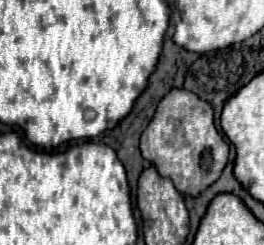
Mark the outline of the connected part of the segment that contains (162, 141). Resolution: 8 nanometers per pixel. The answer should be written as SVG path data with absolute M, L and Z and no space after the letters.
M170 89L158 103L156 113L140 137L144 159L152 161L162 177L170 177L182 195L198 195L222 173L230 147L214 127L210 103L186 89Z

